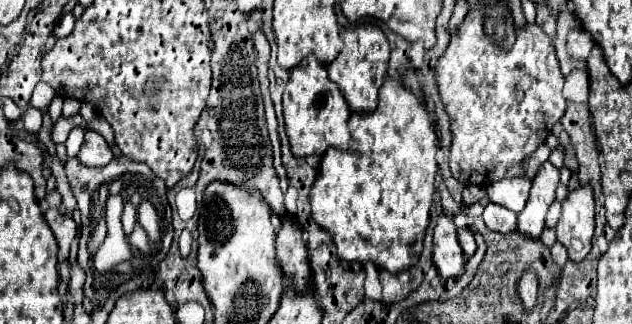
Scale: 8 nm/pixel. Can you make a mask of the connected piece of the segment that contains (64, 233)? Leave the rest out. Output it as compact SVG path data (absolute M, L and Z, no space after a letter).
M47 209L43 213L47 225L51 227L55 239L57 239L57 245L59 245L59 261L67 261L69 257L69 247L71 247L71 241L75 239L75 233L77 233L77 227L75 227L75 221L63 213L59 213L57 209Z

